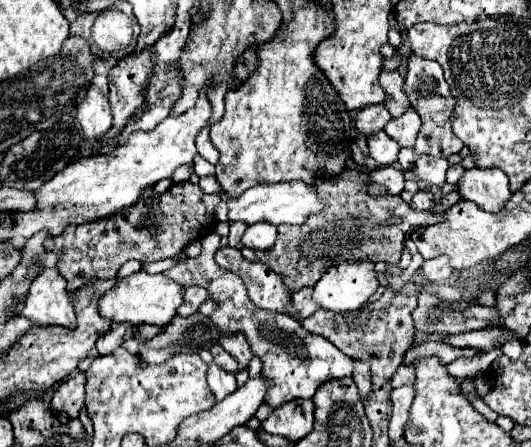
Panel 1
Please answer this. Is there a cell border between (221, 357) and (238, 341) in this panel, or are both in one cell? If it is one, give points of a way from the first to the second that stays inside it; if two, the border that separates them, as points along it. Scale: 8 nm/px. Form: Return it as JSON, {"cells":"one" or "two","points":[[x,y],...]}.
{"cells":"two","points":[[218,341],[226,349],[226,352],[230,354],[230,356],[235,357],[238,371]]}

